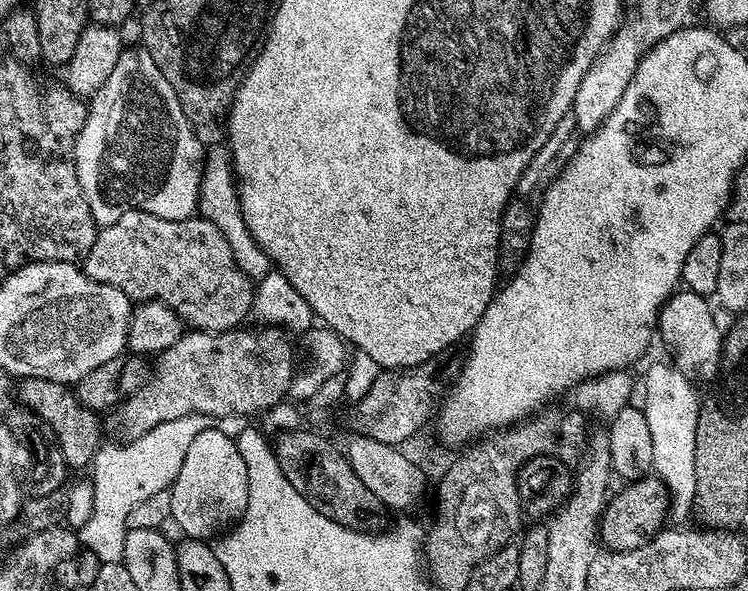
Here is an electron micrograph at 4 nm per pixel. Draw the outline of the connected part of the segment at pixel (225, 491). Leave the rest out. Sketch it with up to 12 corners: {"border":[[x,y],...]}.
{"border":[[205,427],[170,486],[185,535],[208,538],[248,508],[239,443]]}

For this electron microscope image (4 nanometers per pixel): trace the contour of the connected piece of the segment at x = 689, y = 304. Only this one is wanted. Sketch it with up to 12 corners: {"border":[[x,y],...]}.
{"border":[[673,293],[658,330],[686,378],[708,382],[723,363],[724,333],[709,301]]}

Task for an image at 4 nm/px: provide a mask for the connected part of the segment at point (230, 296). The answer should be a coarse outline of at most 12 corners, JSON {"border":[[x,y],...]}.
{"border":[[135,210],[82,267],[189,329],[228,332],[253,285],[218,226]]}

